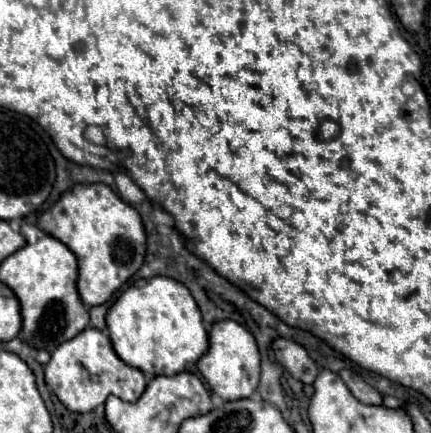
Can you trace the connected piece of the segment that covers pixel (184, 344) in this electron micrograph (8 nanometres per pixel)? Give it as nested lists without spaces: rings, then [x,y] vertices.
[[[151,277],[151,279],[137,279],[133,285],[129,285],[109,307],[105,315],[105,323],[109,329],[109,339],[113,345],[113,351],[131,367],[141,369],[145,375],[157,377],[157,375],[175,375],[185,369],[187,363],[197,361],[207,351],[207,331],[201,321],[199,307],[195,299],[191,297],[189,289],[181,285],[179,281],[171,277]]]

